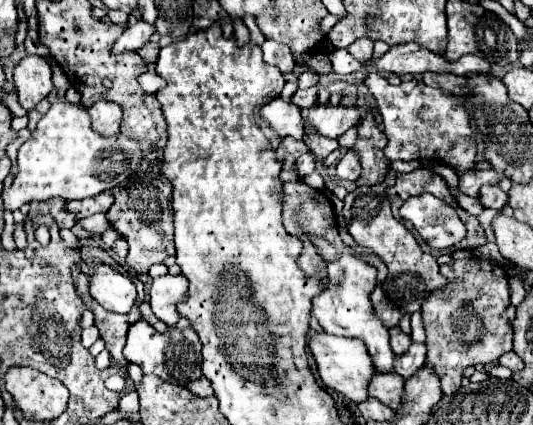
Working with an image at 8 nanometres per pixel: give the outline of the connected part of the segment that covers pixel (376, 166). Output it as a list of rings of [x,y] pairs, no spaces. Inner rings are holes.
[[[366,114],[366,118],[358,124],[358,140],[354,144],[354,152],[360,158],[362,174],[356,184],[380,184],[388,174],[388,160],[384,158],[382,150],[386,146],[384,132],[376,126],[374,116]]]

